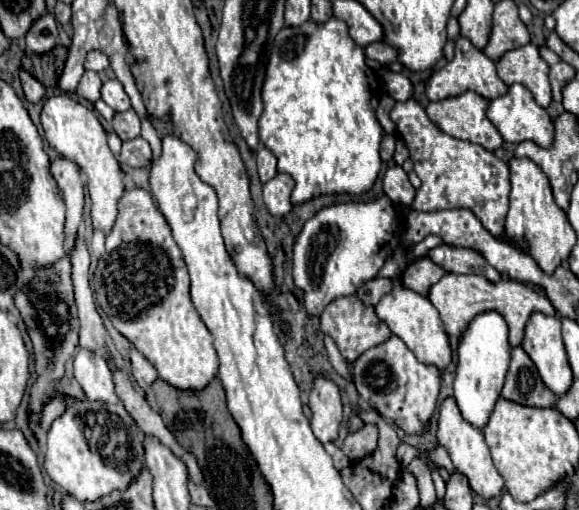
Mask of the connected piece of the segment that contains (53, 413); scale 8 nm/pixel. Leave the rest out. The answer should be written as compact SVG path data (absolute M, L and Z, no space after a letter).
M60 397L52 399L52 401L44 407L44 411L42 411L40 431L48 431L50 423L52 423L56 417L60 417L60 411L64 411L64 407L66 407L66 399L60 399Z

